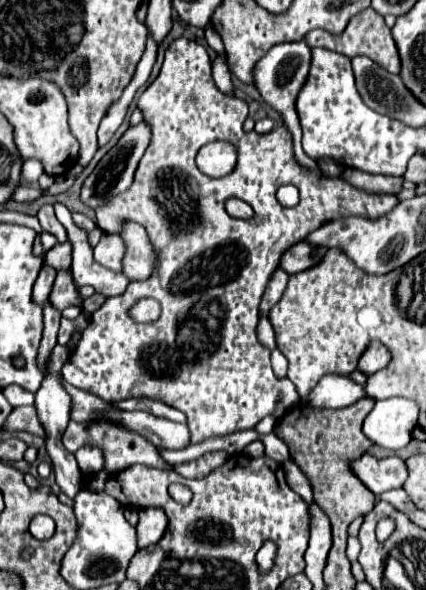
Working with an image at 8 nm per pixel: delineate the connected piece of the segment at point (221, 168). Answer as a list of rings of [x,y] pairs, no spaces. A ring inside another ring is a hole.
[[[216,141],[216,143],[204,145],[198,151],[196,163],[202,173],[206,173],[210,177],[222,177],[234,169],[236,151],[234,151],[234,147],[230,147],[230,143]]]

